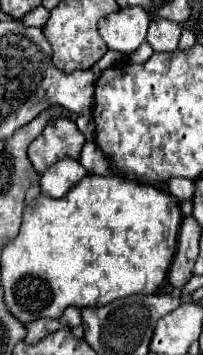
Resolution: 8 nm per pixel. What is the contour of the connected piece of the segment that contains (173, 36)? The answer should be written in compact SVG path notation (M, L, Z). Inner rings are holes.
M151 20L147 42L155 52L175 52L181 38L181 26L171 20Z

